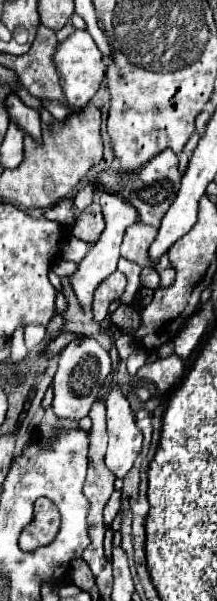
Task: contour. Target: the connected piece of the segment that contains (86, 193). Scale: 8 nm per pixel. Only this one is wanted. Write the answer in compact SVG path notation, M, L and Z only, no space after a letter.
M85 186L85 188L81 188L79 192L77 192L77 196L73 198L73 206L75 206L75 216L73 216L73 222L75 222L75 218L77 218L77 214L81 214L91 202L93 202L93 196L95 196L95 192L97 192L97 188L93 188L93 186Z

